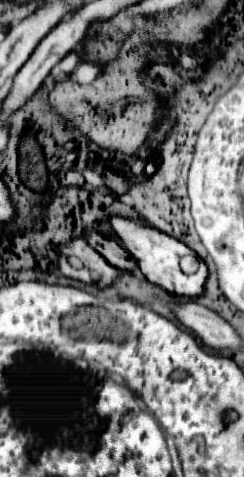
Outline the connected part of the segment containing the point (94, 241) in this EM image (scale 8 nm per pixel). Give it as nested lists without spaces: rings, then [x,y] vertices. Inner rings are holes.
[[[96,232],[88,234],[86,240],[88,240],[88,244],[90,244],[96,252],[100,252],[112,266],[116,266],[116,268],[120,268],[120,270],[126,270],[126,272],[130,272],[130,270],[136,268],[136,260],[134,260],[116,240],[112,240],[112,238],[108,240],[108,238],[104,238],[104,236],[96,234]]]

